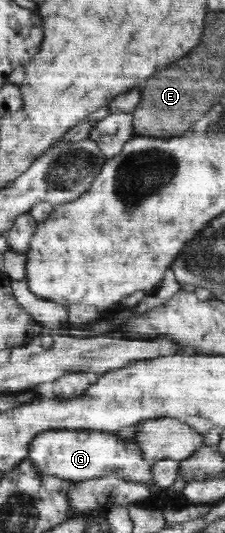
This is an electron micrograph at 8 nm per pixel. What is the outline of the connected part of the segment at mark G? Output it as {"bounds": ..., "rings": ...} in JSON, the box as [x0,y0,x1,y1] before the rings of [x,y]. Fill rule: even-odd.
{"bounds":[27,430,160,496],"rings":[[[47,430],[31,440],[27,452],[29,460],[42,474],[75,481],[87,481],[111,475],[116,470],[125,481],[149,485],[150,496],[155,496],[160,488],[153,479],[153,461],[145,461],[133,440],[123,440],[112,432],[90,430]]]}

